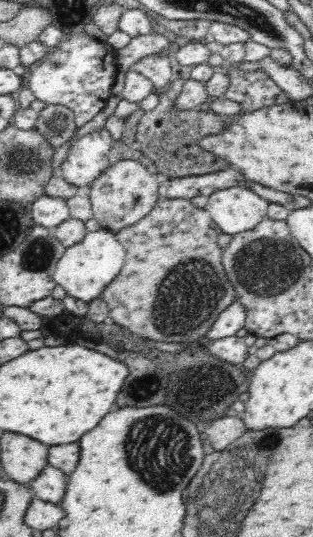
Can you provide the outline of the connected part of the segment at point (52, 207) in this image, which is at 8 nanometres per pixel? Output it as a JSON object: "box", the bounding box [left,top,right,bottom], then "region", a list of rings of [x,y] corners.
{"box":[28,196,70,229],"region":[[[39,196],[28,205],[28,210],[36,224],[51,229],[70,218],[67,200],[60,197]]]}

